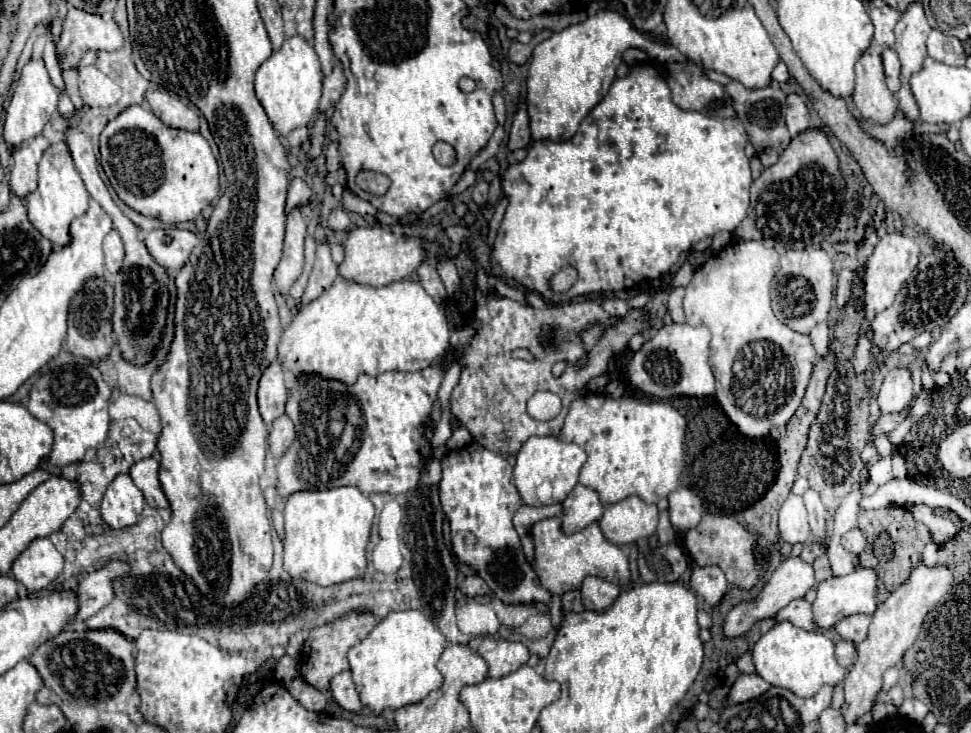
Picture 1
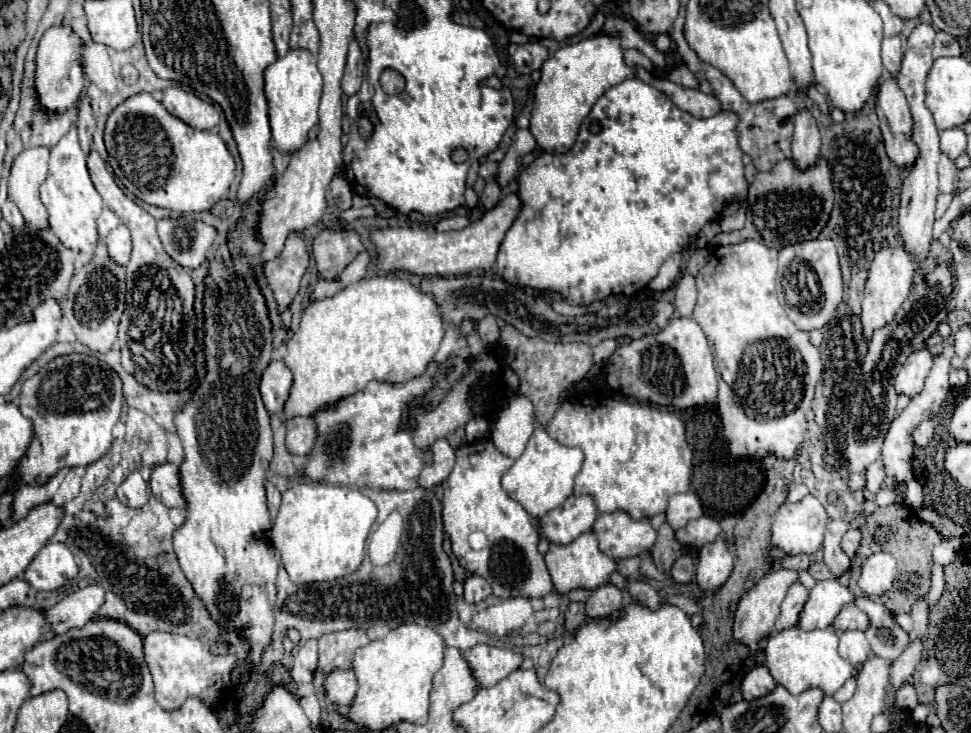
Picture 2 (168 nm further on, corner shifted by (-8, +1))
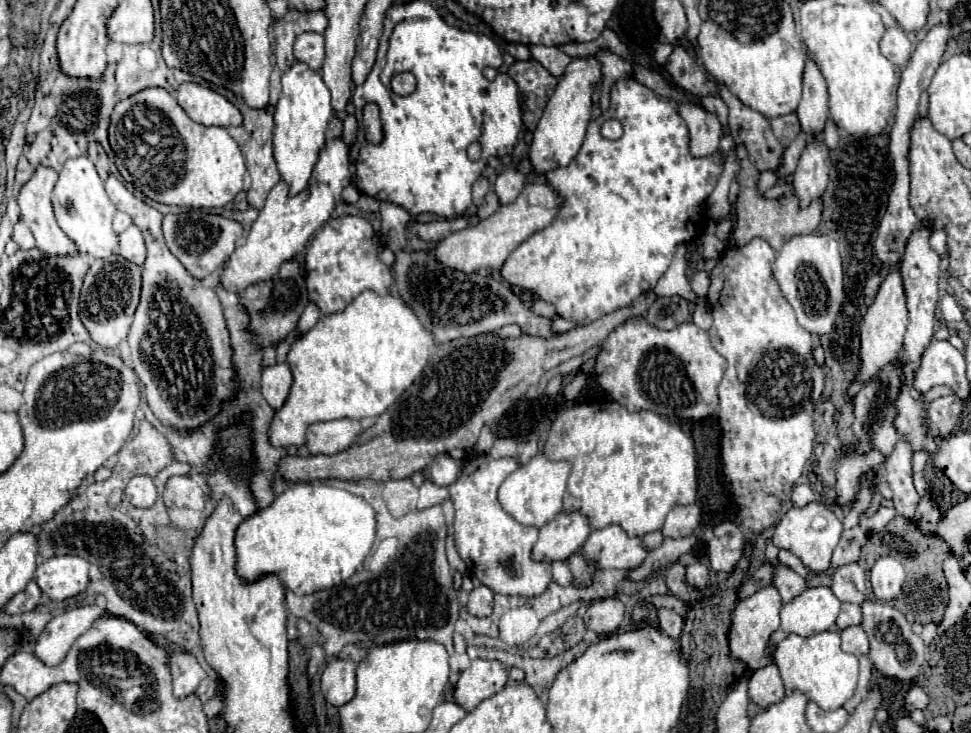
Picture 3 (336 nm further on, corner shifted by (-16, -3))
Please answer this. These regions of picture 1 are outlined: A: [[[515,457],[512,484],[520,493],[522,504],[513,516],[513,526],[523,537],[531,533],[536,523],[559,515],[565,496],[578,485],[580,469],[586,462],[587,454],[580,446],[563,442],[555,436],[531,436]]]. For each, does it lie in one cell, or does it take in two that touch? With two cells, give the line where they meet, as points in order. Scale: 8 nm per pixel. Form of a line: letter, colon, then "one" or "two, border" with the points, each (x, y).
A: two, border (522, 503), (531, 506), (560, 503)

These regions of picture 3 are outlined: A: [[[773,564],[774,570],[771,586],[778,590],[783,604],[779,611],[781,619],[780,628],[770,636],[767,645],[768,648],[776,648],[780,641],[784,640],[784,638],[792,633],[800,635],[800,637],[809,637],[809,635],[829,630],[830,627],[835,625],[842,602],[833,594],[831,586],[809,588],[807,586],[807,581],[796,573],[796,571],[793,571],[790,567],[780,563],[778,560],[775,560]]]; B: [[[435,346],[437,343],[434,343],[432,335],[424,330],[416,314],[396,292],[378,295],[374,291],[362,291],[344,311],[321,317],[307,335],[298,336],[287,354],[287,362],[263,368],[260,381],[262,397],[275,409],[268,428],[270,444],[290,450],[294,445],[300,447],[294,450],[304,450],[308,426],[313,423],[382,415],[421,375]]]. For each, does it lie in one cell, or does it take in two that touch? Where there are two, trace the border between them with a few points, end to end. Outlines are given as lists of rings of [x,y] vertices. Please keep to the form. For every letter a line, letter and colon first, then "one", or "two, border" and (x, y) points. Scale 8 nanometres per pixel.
A: two, border (807, 587), (795, 595), (783, 604)
B: two, border (287, 361), (292, 377), (291, 387), (284, 402), (275, 410)

